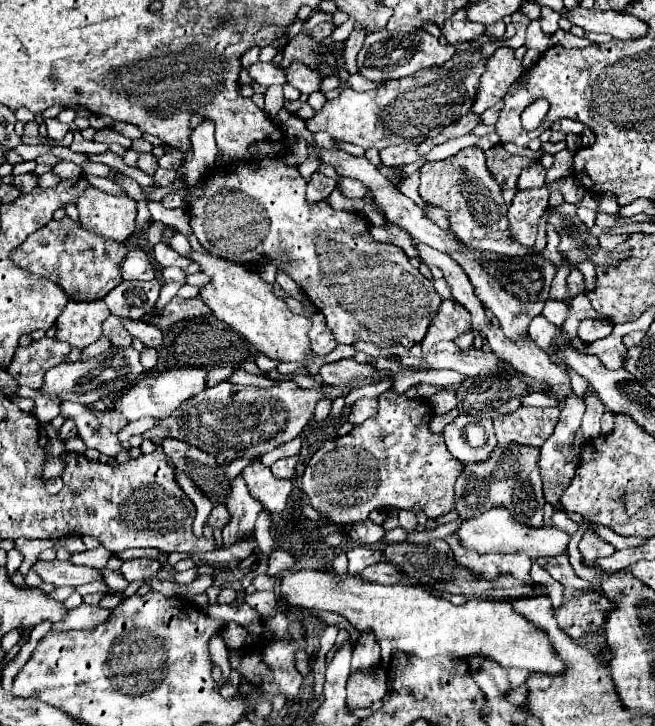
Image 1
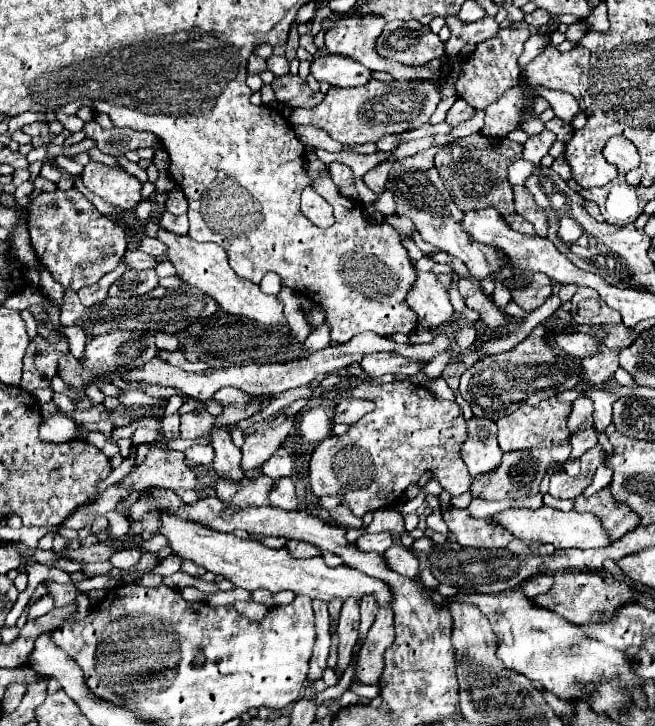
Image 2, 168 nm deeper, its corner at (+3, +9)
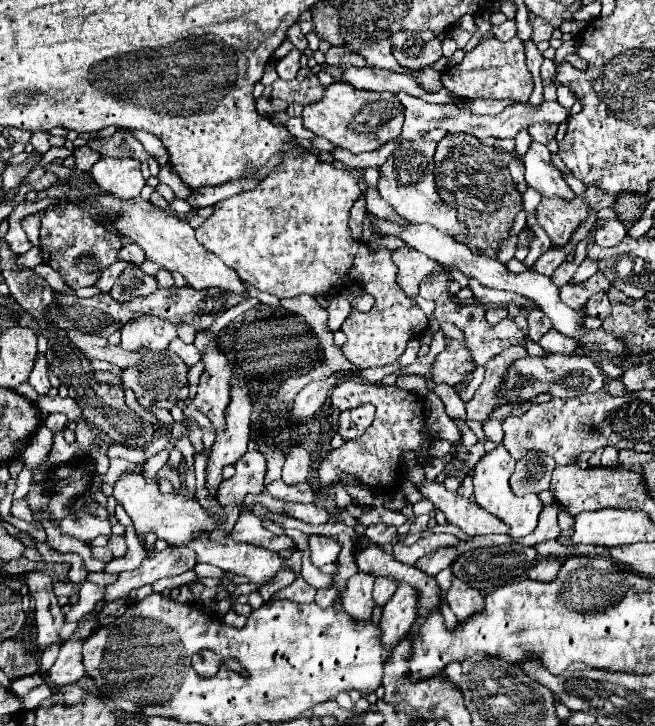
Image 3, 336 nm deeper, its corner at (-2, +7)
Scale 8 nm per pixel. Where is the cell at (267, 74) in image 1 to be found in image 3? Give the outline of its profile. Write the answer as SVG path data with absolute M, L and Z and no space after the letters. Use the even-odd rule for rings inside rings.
M294 48L290 50L282 60L276 62L276 72L282 80L292 80L296 76L296 72L300 70L300 52Z

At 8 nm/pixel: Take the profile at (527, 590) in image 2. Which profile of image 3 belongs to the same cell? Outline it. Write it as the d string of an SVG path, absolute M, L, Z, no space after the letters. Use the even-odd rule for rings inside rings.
M538 558L538 564L534 564L528 570L528 578L536 582L554 582L558 570L560 570L560 562L556 558Z

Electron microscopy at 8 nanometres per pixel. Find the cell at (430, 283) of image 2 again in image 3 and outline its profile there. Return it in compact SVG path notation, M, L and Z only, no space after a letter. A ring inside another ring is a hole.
M410 246L394 250L392 260L398 266L398 284L406 292L408 298L418 296L422 278L448 272L448 270L444 270L444 266L436 266L436 262L432 262L428 256L412 250Z

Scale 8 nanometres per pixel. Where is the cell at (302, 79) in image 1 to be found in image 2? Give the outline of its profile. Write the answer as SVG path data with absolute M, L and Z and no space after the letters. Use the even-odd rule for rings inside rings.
M319 56L311 64L311 74L317 78L317 82L329 82L331 86L365 86L371 80L371 70L361 66L359 62L347 58L347 56Z

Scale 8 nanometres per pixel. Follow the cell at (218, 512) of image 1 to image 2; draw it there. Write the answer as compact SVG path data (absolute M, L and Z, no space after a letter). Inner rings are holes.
M259 474L255 480L243 478L239 482L235 480L219 480L217 482L217 496L221 500L227 500L233 506L247 506L247 504L259 504L267 506L269 504L269 492L273 490L275 482Z

